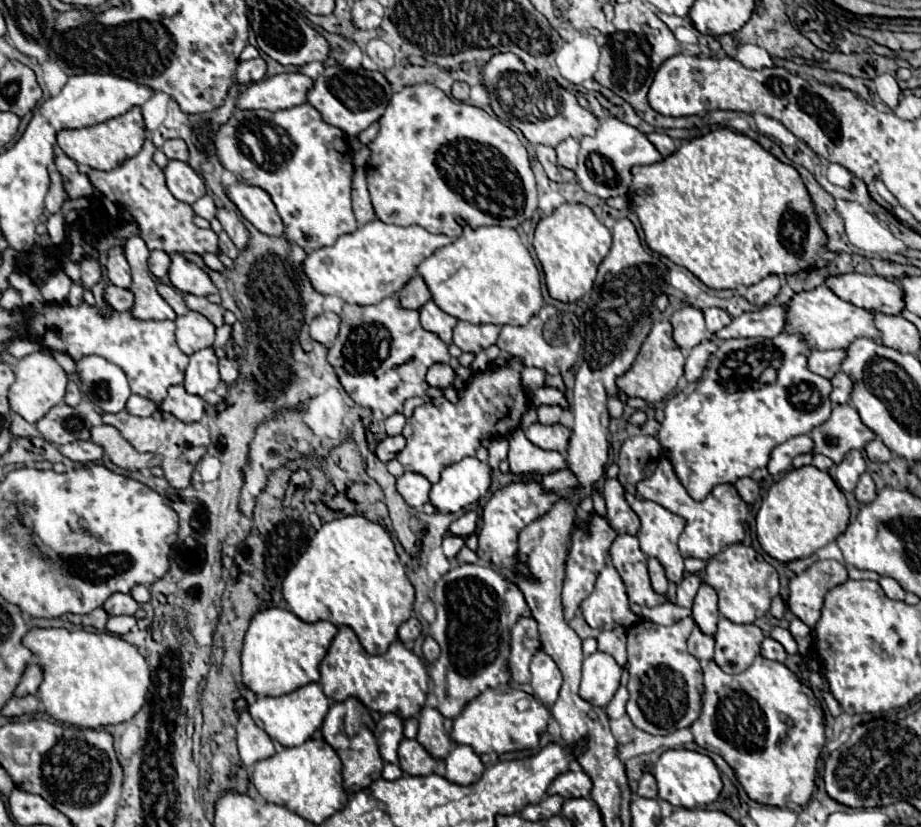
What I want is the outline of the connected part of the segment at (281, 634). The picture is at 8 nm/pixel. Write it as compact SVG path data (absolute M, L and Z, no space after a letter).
M267 609L259 611L245 633L243 653L241 653L241 677L243 683L257 695L287 695L307 683L317 683L321 679L319 665L327 655L331 641L337 635L337 627L329 621L305 623L299 621L287 609Z

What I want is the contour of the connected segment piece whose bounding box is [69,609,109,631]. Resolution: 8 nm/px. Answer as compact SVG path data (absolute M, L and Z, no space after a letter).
M95 609L95 611L87 613L87 615L71 615L71 617L69 617L71 623L77 623L77 625L81 625L81 627L95 627L95 629L99 629L99 631L105 629L107 619L109 619L109 615L107 615L103 609Z

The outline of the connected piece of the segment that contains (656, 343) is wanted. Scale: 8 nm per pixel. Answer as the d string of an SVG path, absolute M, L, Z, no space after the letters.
M669 321L655 323L649 337L641 345L641 351L633 367L625 375L621 375L621 379L617 379L617 385L627 397L639 397L647 403L669 399L675 393L679 379L683 377L683 361L685 361L683 353L671 337L671 323Z

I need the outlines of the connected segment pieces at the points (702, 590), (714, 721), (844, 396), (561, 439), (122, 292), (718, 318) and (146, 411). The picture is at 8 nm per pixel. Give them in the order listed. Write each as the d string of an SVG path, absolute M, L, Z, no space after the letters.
M703 583L695 595L693 603L693 619L701 627L701 631L713 635L717 631L717 619L719 619L719 609L717 609L717 593L711 585Z
M757 655L751 667L743 673L729 675L723 673L717 663L709 663L703 667L703 675L705 691L701 697L701 717L691 727L695 743L707 751L719 753L729 763L749 799L761 805L789 809L805 807L815 791L815 767L819 751L825 745L823 709L813 702L815 696L812 690L803 685L783 663L765 659L763 655Z
M837 371L835 375L833 375L833 379L831 379L831 385L833 385L833 391L831 391L831 401L833 403L847 403L849 401L849 393L851 393L851 379L845 375L845 373L841 373L841 371Z
M533 423L527 429L525 429L525 435L529 437L529 441L535 443L537 447L541 447L541 449L547 449L547 451L551 449L551 451L557 451L557 453L565 453L567 447L569 447L571 431L563 425L545 427L541 423Z
M107 285L105 287L105 303L113 309L113 311L129 311L129 307L133 305L133 293L129 289L121 289L121 287L115 287L115 285Z
M711 307L711 309L705 309L703 311L705 315L705 323L707 323L707 329L713 333L713 331L719 331L721 327L729 325L731 317L723 311L723 309L717 309L717 307Z
M131 395L129 403L125 407L125 411L129 411L131 415L139 415L139 417L149 417L157 411L157 403L153 403L151 399L145 399L141 395Z

